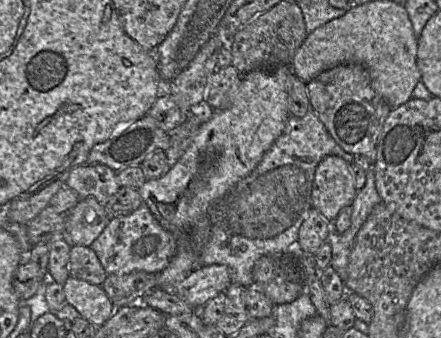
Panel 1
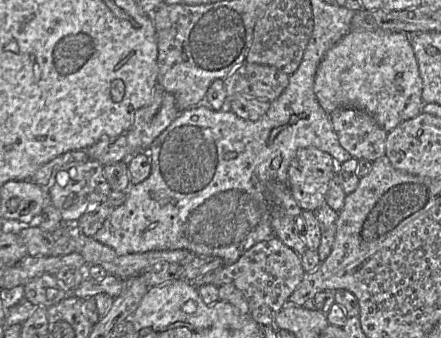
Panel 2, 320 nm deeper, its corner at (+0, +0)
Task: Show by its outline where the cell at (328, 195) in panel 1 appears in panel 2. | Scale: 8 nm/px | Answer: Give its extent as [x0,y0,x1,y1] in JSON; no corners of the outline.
[288,147,338,212]

